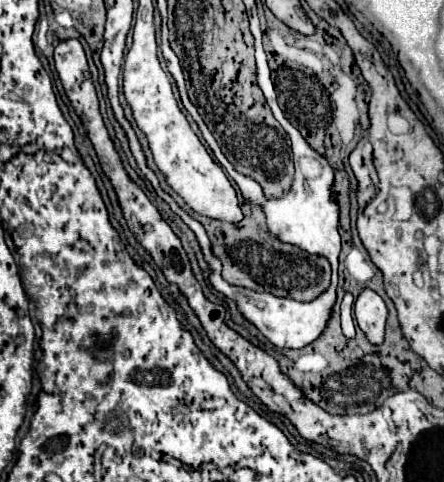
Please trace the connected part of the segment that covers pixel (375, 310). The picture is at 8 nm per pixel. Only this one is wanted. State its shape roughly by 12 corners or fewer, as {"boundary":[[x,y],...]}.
{"boundary":[[373,289],[355,297],[353,317],[369,343],[384,342],[387,307]]}

